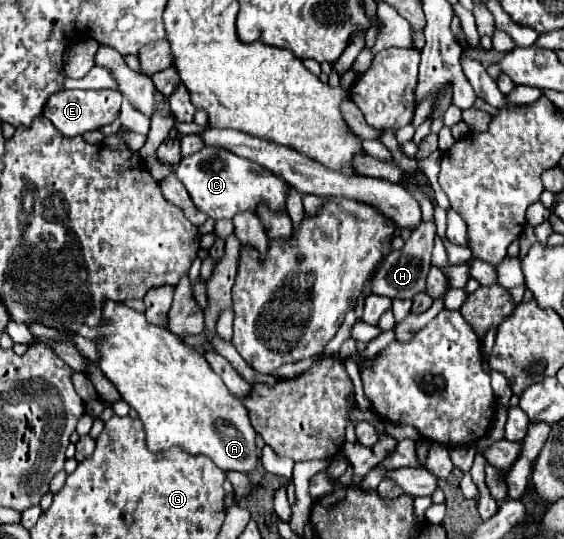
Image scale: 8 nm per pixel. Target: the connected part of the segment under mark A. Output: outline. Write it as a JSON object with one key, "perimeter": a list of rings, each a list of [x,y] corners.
{"perimeter":[[[105,300],[101,312],[101,324],[91,328],[83,326],[79,330],[83,338],[89,338],[99,352],[99,368],[115,384],[121,398],[139,414],[139,420],[147,432],[147,448],[151,452],[165,452],[173,446],[189,454],[209,456],[221,470],[251,472],[257,466],[257,446],[255,430],[249,422],[247,408],[229,394],[221,376],[213,372],[209,362],[191,346],[187,346],[179,336],[163,326],[153,326],[145,320],[143,312],[131,310],[121,302]]]}

